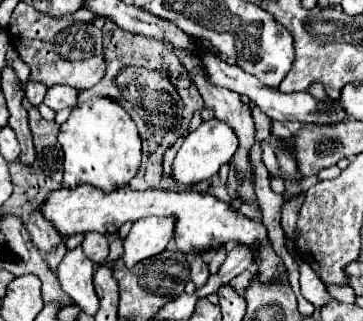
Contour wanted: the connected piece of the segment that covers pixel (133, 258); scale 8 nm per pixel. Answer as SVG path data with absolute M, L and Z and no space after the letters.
M150 216L134 222L130 234L124 238L122 260L128 268L144 258L166 250L174 238L175 217Z

